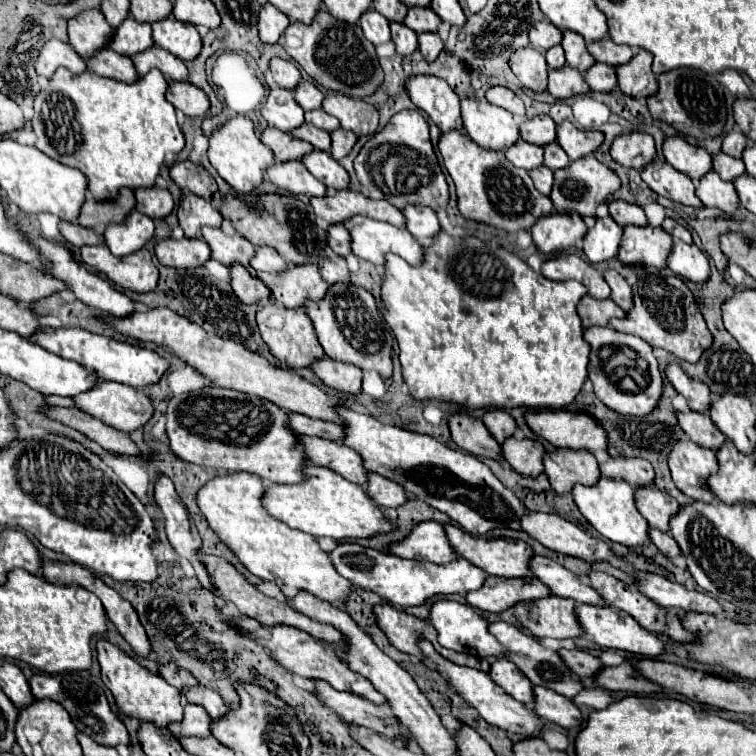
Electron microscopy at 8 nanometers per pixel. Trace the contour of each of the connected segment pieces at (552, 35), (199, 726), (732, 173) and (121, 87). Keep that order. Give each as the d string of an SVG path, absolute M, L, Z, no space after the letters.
M545 18L545 20L541 20L541 22L531 26L531 30L529 30L529 42L539 52L545 52L547 48L553 48L553 46L561 44L561 30L557 26L553 26Z
M185 704L185 712L183 712L183 720L181 722L173 722L167 728L173 732L173 736L211 736L209 732L209 714L197 706L197 704Z
M715 154L713 156L713 170L723 178L723 180L733 180L735 176L741 176L745 174L745 166L743 166L743 160L739 158L733 158L729 154Z
M57 68L49 80L49 86L41 90L33 102L35 114L31 124L37 136L35 146L49 158L81 170L87 178L89 192L95 200L113 200L121 186L153 186L159 168L165 160L165 154L179 154L185 146L185 138L175 118L175 108L165 100L165 92L167 80L157 68L153 68L145 76L139 76L133 84L103 78L95 72L71 74L67 68Z

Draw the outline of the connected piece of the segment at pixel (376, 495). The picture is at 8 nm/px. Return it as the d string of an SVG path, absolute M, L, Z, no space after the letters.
M369 474L367 492L383 508L399 508L401 504L405 504L409 500L407 492L401 484L393 482L381 474Z

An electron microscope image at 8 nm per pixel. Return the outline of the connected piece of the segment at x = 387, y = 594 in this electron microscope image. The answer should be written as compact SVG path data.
M339 544L339 548L331 552L331 560L343 578L353 582L357 588L377 592L395 606L421 606L433 596L467 594L479 590L489 576L485 570L473 566L463 558L449 564L415 562L415 560L403 560L399 556L387 556L377 550L363 548L359 544Z

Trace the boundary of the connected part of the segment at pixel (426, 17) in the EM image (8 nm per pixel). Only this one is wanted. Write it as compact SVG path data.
M411 6L407 16L405 16L405 26L409 26L411 30L415 30L417 34L421 32L437 32L439 24L441 24L441 18L431 10L431 8L421 8L421 6Z

